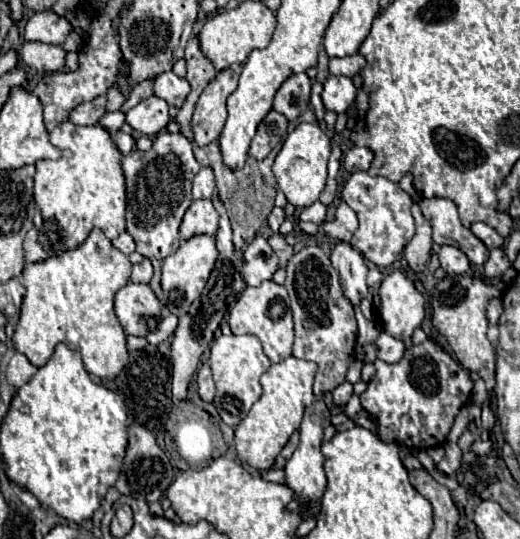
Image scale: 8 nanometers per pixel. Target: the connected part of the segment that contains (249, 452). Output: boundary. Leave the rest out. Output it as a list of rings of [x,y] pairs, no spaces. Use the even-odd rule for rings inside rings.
[[[288,356],[282,362],[272,364],[260,378],[262,384],[262,396],[252,406],[248,416],[236,426],[234,444],[238,458],[242,462],[248,462],[256,470],[270,470],[274,466],[276,456],[288,442],[294,430],[298,430],[306,406],[314,402],[312,394],[312,382],[316,374],[316,364],[308,360],[298,360],[294,356]]]

